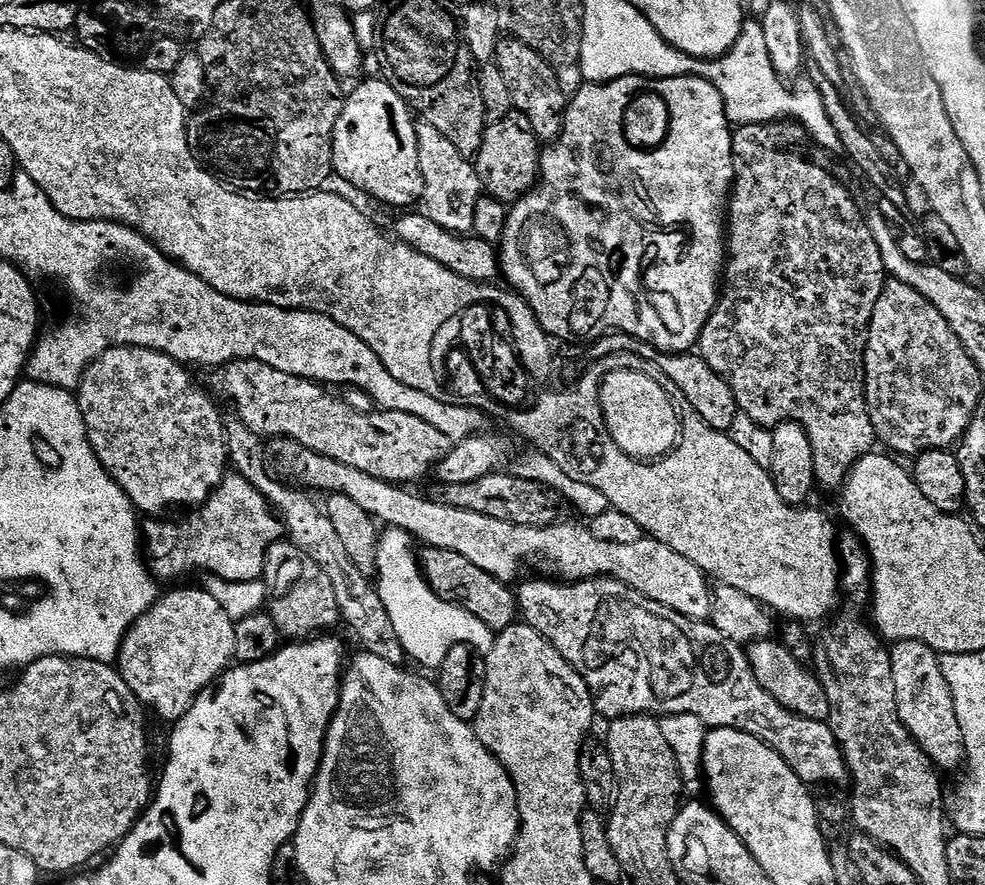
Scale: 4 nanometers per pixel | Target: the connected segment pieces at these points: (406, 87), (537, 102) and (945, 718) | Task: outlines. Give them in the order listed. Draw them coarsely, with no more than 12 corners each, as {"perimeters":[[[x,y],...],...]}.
{"perimeters":[[[471,50],[408,83],[384,60],[383,79],[458,154],[480,152],[486,119]],[[521,40],[499,41],[500,71],[515,111],[537,130],[566,111],[557,69]],[[891,645],[896,709],[937,769],[965,763],[940,656]]]}

